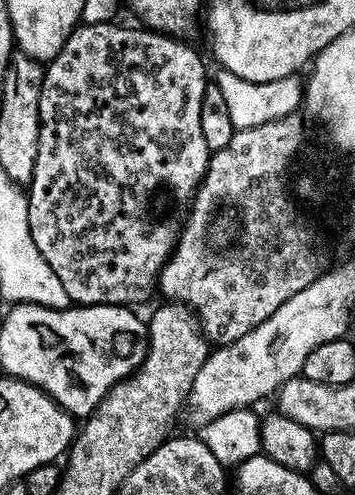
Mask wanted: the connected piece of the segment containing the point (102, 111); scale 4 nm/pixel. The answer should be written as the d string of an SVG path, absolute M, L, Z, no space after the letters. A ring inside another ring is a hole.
M119 21L110 23L83 23L75 28L74 33L61 45L61 53L46 64L41 85L39 102L39 144L37 161L33 177L26 192L29 209L29 233L33 233L33 245L41 249L41 257L49 261L53 273L57 273L65 293L69 293L71 303L92 307L102 303L116 305L136 305L143 303L157 291L159 274L167 259L179 242L181 219L171 215L178 203L190 204L194 194L199 190L203 174L207 172L209 152L205 137L201 134L201 97L209 82L207 67L203 59L190 46L190 42L170 35L152 31L142 25L122 27Z

